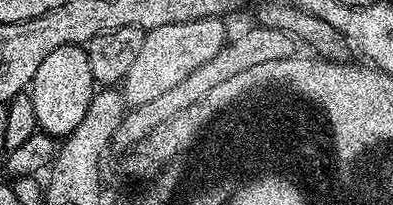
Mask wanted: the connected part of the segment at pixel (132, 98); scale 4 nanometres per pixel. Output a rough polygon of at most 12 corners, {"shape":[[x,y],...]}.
{"shape":[[222,17],[143,35],[121,83],[128,107],[181,84],[229,41]]}

